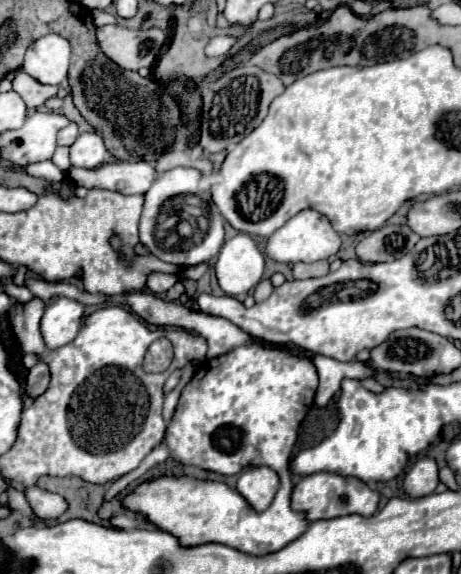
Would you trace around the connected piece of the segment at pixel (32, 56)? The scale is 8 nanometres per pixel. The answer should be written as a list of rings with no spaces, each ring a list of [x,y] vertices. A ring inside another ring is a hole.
[[[49,33],[27,47],[23,71],[45,85],[61,85],[67,79],[69,41]]]

